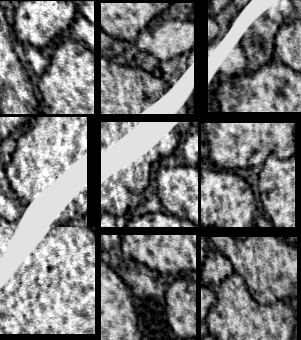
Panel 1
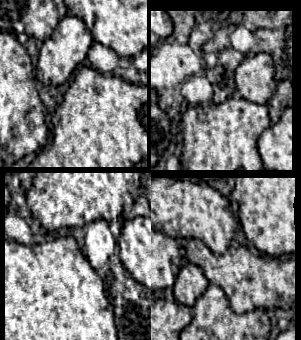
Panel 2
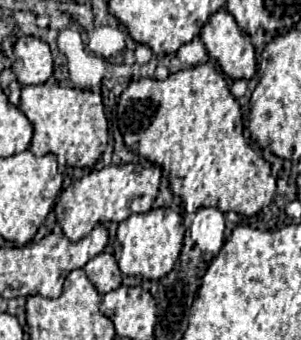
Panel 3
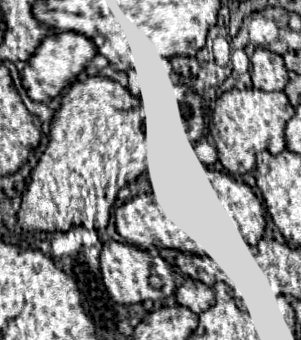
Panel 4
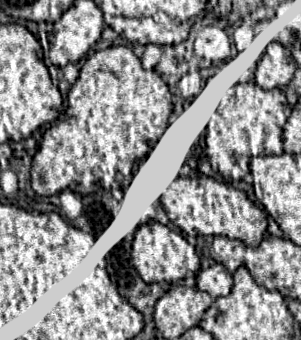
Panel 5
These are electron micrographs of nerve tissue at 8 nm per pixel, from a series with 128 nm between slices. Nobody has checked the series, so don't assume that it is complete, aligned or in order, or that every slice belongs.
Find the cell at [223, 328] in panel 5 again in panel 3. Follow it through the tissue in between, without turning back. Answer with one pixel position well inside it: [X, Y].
[56, 326]

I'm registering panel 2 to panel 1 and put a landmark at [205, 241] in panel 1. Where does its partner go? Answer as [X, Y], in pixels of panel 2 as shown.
[180, 248]

